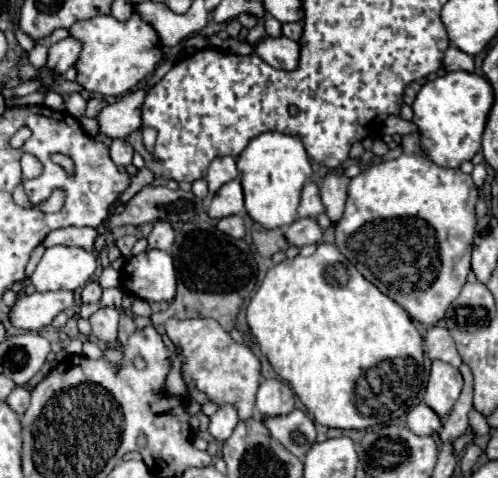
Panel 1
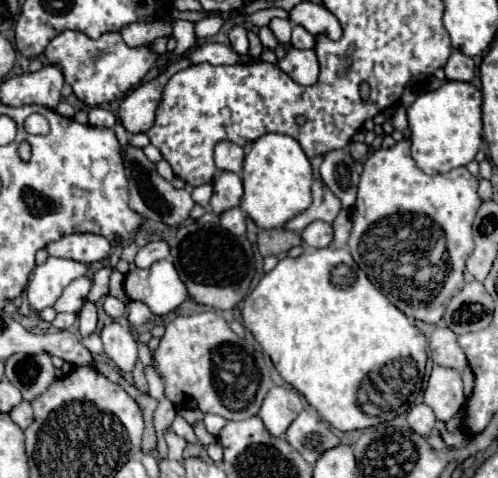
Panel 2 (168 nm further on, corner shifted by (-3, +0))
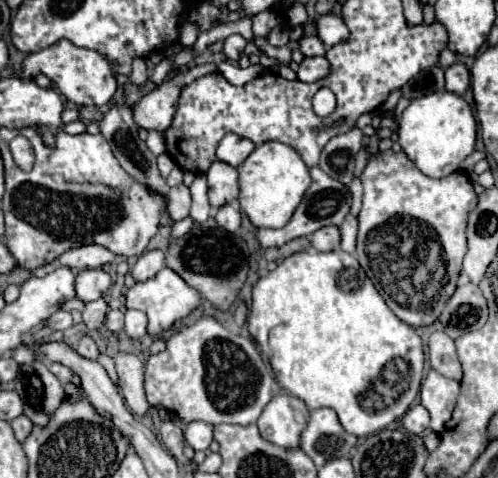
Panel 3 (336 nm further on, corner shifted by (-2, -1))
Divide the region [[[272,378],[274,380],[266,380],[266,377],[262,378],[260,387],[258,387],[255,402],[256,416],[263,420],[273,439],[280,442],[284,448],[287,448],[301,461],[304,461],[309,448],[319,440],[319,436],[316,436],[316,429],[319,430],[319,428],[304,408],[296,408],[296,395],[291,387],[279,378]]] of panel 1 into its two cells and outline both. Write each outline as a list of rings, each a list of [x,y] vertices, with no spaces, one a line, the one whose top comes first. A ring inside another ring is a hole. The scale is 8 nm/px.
[[[262,378],[256,395],[255,413],[260,419],[285,416],[296,409],[296,395],[281,379],[274,380]]]
[[[296,408],[285,416],[266,418],[263,422],[272,438],[301,461],[304,461],[309,448],[319,440],[319,436],[316,436],[316,429],[319,428],[304,408]]]

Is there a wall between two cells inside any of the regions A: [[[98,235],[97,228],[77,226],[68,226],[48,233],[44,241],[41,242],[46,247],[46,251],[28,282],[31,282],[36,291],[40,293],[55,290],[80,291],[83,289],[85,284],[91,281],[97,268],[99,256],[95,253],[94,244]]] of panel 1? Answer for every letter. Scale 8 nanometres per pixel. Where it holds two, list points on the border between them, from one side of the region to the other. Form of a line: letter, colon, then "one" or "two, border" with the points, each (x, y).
A: two, border (46, 249), (54, 245), (68, 245), (83, 247), (94, 253)

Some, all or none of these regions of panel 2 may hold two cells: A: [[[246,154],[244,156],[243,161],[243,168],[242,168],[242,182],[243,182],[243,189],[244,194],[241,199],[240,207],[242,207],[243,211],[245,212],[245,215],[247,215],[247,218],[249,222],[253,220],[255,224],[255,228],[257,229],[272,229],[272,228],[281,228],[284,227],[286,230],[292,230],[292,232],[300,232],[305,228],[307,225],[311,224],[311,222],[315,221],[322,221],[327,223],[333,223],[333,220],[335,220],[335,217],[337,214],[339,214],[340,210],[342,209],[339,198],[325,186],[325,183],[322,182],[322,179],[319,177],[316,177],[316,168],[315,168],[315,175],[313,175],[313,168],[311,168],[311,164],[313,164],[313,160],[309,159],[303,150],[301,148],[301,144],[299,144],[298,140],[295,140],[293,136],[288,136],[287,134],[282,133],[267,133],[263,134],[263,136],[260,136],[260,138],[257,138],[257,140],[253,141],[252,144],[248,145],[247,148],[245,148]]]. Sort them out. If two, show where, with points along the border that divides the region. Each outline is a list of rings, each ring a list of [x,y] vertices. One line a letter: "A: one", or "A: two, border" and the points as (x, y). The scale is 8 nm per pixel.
A: two, border (316, 177), (312, 181), (309, 205), (297, 213), (284, 227)

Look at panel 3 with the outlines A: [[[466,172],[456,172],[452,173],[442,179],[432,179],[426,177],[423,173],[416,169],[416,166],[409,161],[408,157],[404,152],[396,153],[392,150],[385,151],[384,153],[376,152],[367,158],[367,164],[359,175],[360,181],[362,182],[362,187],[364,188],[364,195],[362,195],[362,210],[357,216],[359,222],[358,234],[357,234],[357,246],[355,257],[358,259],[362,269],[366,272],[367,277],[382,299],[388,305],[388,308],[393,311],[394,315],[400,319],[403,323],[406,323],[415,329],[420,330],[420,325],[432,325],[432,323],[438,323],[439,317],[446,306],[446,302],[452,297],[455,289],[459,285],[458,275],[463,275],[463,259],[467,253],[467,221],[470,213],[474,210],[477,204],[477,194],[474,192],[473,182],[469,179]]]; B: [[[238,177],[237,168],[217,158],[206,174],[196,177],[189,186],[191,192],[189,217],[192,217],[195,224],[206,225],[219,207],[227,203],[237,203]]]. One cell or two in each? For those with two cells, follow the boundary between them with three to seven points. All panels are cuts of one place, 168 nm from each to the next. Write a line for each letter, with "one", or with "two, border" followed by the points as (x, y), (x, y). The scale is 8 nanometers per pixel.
A: one
B: two, border (205, 174), (208, 202), (214, 210)

